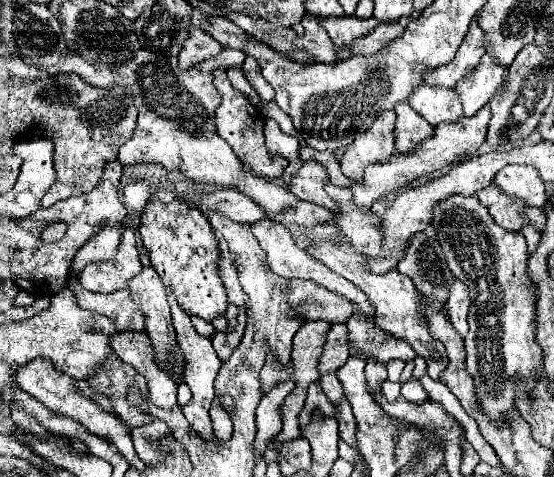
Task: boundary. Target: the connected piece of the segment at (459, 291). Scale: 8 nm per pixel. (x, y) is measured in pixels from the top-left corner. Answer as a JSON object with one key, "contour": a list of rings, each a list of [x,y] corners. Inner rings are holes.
{"contour":[[[458,280],[454,282],[452,290],[450,290],[450,300],[448,300],[448,316],[454,324],[454,328],[458,330],[458,334],[464,338],[466,332],[468,332],[468,322],[466,322],[466,316],[468,316],[468,306],[470,306],[470,300],[468,300],[468,292],[466,292],[466,286]]]}

